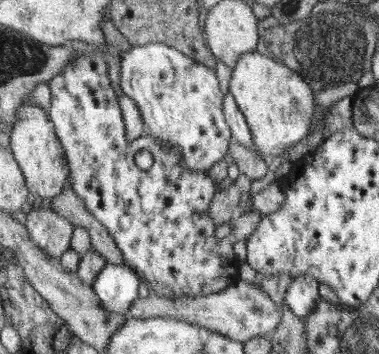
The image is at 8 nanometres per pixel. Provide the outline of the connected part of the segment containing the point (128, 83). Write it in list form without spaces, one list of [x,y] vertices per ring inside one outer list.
[[[148,42],[147,45],[132,46],[132,48],[126,50],[121,54],[120,89],[139,105],[139,109],[141,109],[141,113],[143,113],[143,121],[145,121],[147,127],[146,135],[155,137],[155,139],[159,139],[159,141],[163,141],[163,143],[167,143],[167,145],[171,145],[171,147],[180,147],[181,151],[183,151],[183,161],[185,161],[183,165],[185,165],[187,169],[191,169],[191,171],[207,172],[217,161],[225,160],[227,154],[230,153],[231,138],[233,137],[230,124],[228,124],[226,120],[226,112],[223,107],[224,94],[223,91],[219,90],[217,73],[215,73],[213,68],[208,68],[206,64],[199,63],[198,60],[185,55],[182,51],[179,51],[179,48],[174,48],[164,43]]]

